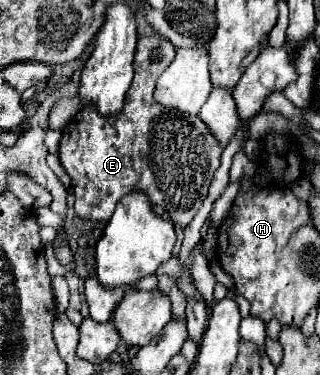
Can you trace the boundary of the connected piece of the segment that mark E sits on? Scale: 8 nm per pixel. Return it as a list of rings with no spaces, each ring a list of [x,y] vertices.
[[[141,36],[137,40],[137,50],[135,50],[135,78],[133,84],[125,96],[125,104],[121,112],[109,120],[102,117],[94,106],[89,106],[79,110],[61,130],[61,142],[59,142],[59,158],[67,174],[71,176],[73,182],[73,192],[75,192],[75,212],[83,220],[93,220],[93,222],[109,222],[113,216],[113,210],[117,202],[131,194],[131,192],[143,192],[147,194],[151,204],[157,204],[165,208],[167,218],[175,224],[185,228],[197,210],[201,208],[203,200],[207,198],[209,184],[213,180],[215,170],[219,168],[219,156],[221,156],[221,146],[219,140],[213,136],[213,132],[207,128],[199,116],[191,116],[187,112],[179,112],[173,108],[165,108],[153,98],[155,84],[163,70],[173,62],[177,48],[161,36]]]

